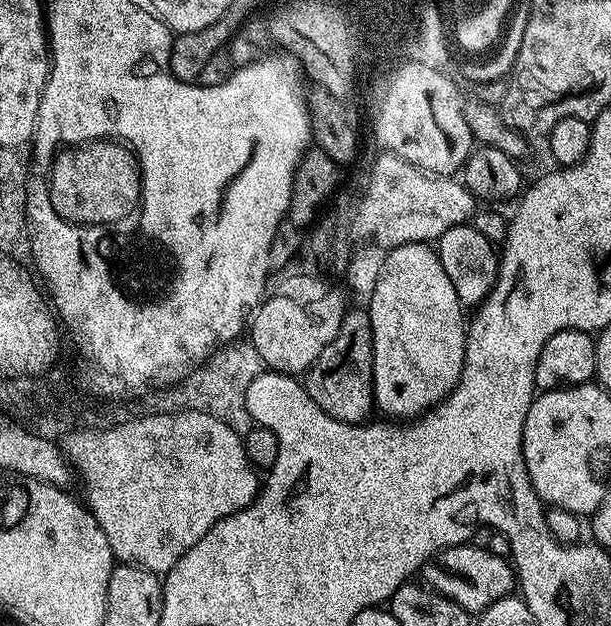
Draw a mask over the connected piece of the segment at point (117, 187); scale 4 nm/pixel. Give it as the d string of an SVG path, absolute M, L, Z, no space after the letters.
M99 139L92 143L82 143L80 145L69 145L64 149L58 150L47 176L49 185L49 196L51 197L51 205L55 205L55 213L62 215L67 221L72 223L80 223L91 227L103 227L106 225L114 225L113 223L121 223L129 214L138 210L141 202L141 168L137 165L137 156L129 150L126 144L120 141L110 141L108 139Z

